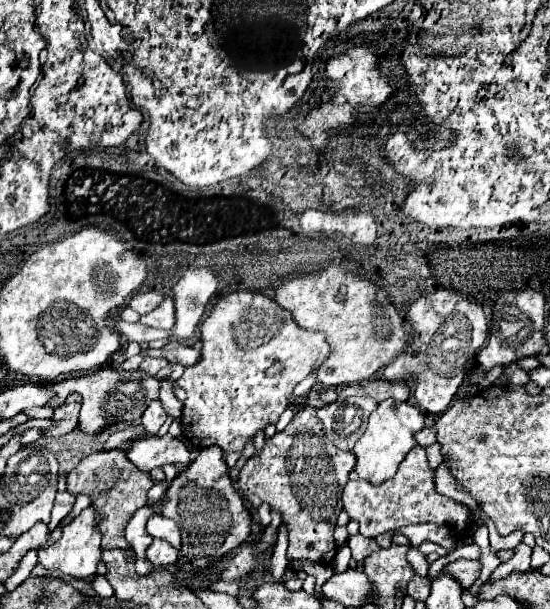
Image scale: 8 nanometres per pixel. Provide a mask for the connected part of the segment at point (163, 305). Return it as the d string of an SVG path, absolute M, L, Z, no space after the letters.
M165 297L151 313L141 315L139 323L155 329L171 329L175 325L175 303L171 297Z

